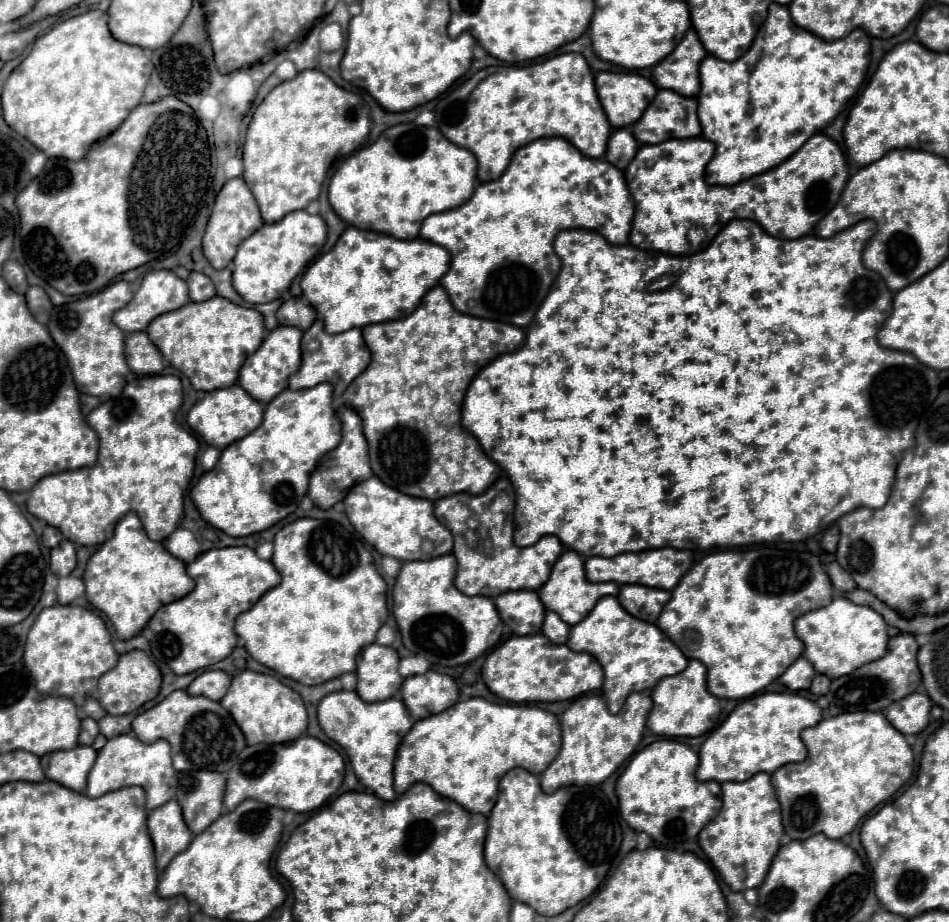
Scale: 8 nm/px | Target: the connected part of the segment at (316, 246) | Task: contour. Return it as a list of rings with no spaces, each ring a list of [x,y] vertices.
[[[293,211],[281,221],[263,225],[247,237],[233,259],[233,287],[249,303],[269,303],[277,299],[291,281],[313,261],[327,239],[327,225],[321,215]]]

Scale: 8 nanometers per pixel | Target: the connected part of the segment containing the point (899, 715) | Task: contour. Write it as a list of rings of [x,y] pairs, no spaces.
[[[915,691],[911,695],[891,703],[885,711],[885,717],[897,731],[901,731],[905,735],[915,735],[927,727],[929,709],[931,709],[931,699],[925,693]]]

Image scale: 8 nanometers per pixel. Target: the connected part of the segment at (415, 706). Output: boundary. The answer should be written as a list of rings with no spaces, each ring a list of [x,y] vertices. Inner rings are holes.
[[[437,671],[407,677],[401,687],[401,699],[415,721],[445,711],[457,703],[457,697],[457,683],[449,675]]]

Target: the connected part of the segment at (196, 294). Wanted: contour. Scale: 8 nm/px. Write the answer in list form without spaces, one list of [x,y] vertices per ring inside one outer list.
[[[191,271],[187,277],[187,287],[189,287],[189,299],[191,301],[207,301],[207,299],[215,297],[215,285],[203,273]]]

